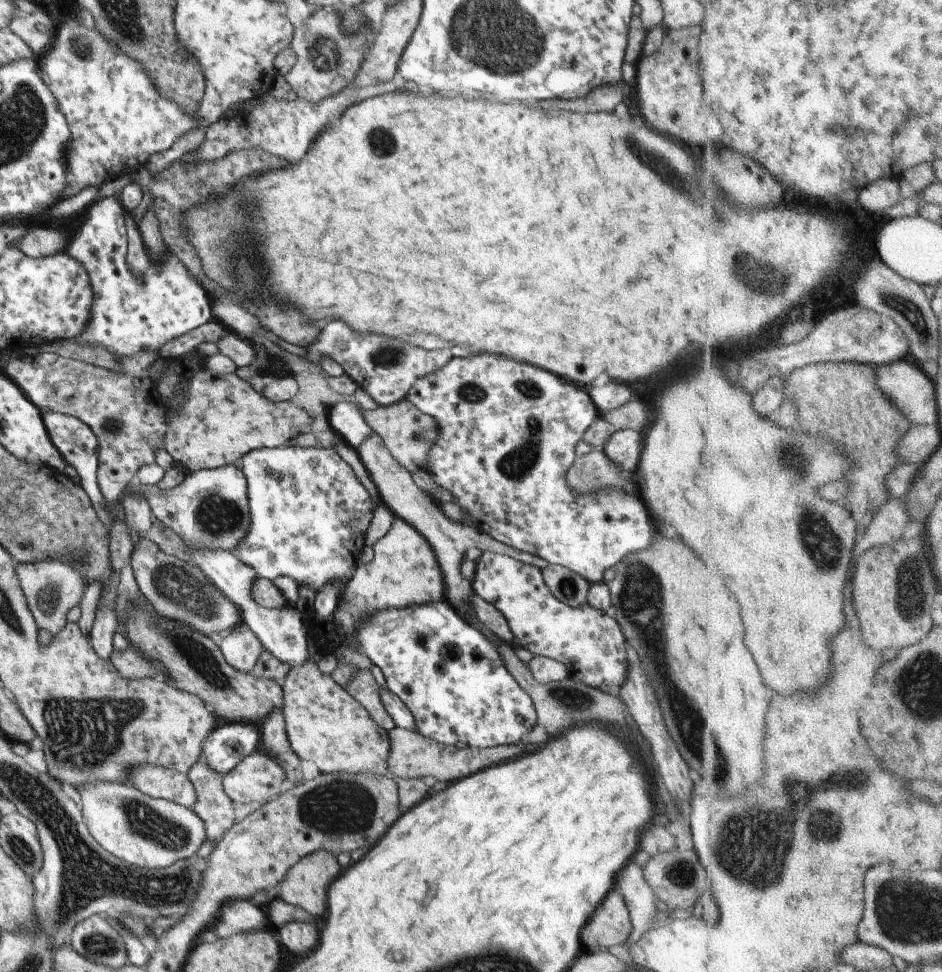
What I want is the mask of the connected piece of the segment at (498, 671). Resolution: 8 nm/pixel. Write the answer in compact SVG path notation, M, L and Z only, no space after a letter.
M445 600L408 608L390 608L364 616L364 624L358 628L354 638L363 654L380 668L388 690L408 707L418 733L424 738L445 745L492 748L518 742L536 726L536 708L504 664L504 658L500 658L498 646L494 646Z

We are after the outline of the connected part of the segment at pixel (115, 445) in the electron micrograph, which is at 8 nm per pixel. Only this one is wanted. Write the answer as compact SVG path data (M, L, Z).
M38 352L34 356L23 356L20 358L16 358L14 362L10 362L6 368L4 368L4 373L12 379L16 384L18 384L20 390L25 394L25 397L32 403L35 404L41 411L50 410L55 411L56 413L62 413L68 416L73 416L74 418L78 418L80 422L84 422L88 428L92 432L94 432L94 436L98 438L98 466L96 470L96 484L98 485L98 490L102 493L102 496L110 502L110 504L114 504L120 500L121 494L126 490L126 487L131 484L131 482L135 481L135 476L137 475L138 470L142 468L142 466L146 466L146 464L154 464L156 463L156 458L154 458L154 450L156 448L164 447L164 436L166 436L166 432L168 432L168 424L166 424L166 408L163 404L163 398L158 393L157 384L154 383L154 380L150 379L150 374L148 374L148 368L158 360L159 353L152 354L152 352L140 352L140 354L136 354L136 356L132 356L132 358L118 358L118 356L114 356L114 360L118 360L118 370L110 370L110 368L104 368L104 366L94 366L94 364L90 364L88 362L79 361L71 358L64 358L63 356L58 356L58 354L54 354L51 352Z

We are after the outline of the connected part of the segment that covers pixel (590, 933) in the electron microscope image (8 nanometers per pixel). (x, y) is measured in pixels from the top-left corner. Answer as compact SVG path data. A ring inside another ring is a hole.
M612 890L600 910L590 918L588 926L582 930L582 944L584 948L596 953L606 951L618 944L624 945L632 931L630 911L625 900Z

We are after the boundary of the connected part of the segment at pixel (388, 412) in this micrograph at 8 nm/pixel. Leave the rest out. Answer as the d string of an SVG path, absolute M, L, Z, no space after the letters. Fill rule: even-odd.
M407 398L388 406L379 406L375 410L362 410L366 418L366 424L376 431L376 434L383 438L384 444L406 470L411 474L414 471L424 469L428 464L428 450L434 446L434 440L438 436L438 422L420 412Z

